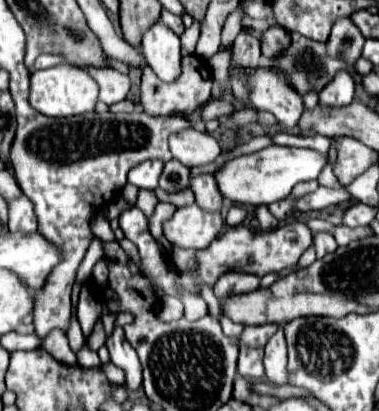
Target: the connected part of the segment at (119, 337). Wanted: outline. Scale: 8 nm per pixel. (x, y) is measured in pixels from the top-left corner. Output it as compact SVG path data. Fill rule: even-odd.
M115 327L113 335L107 339L107 349L111 355L111 363L125 371L125 387L131 393L137 393L141 387L141 361L131 343L127 343L123 329Z

